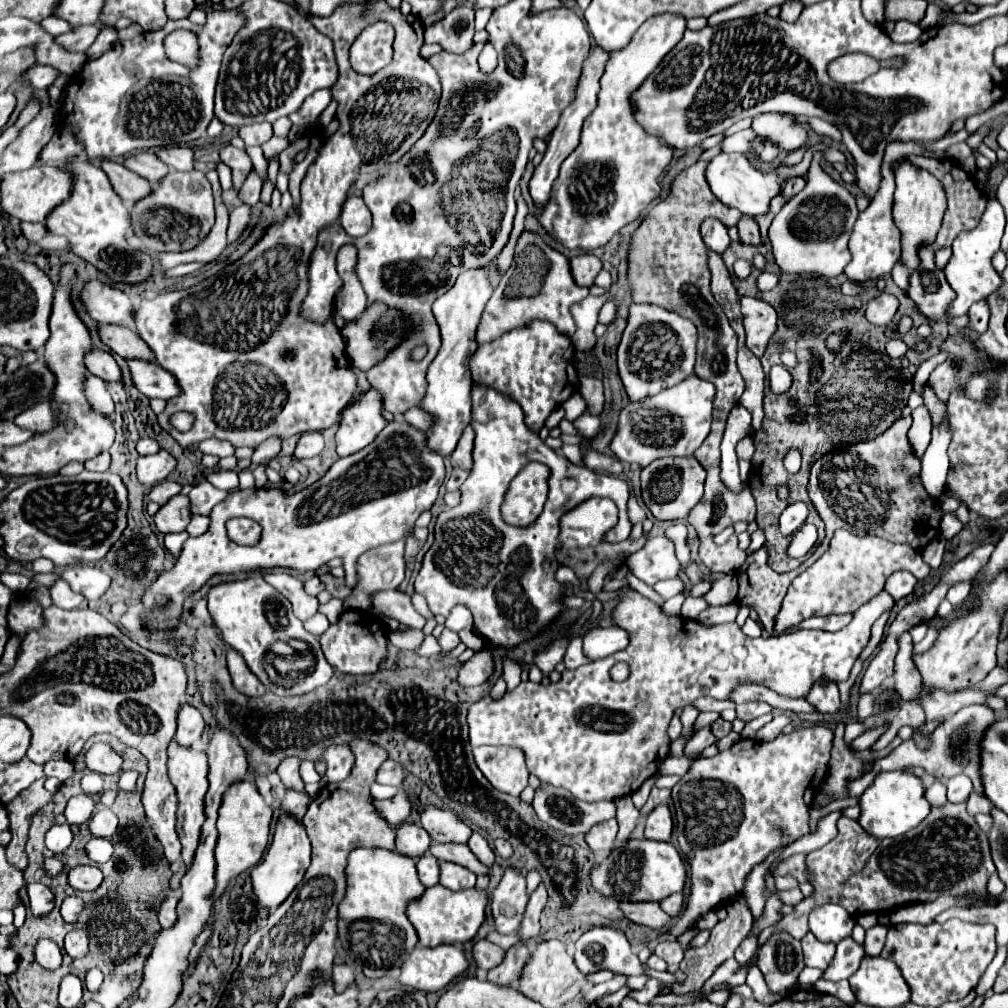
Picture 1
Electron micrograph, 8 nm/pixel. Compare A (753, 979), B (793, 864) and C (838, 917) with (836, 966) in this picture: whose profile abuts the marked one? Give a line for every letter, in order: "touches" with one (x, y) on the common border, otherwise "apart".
A: apart
B: apart
C: touches (843, 939)

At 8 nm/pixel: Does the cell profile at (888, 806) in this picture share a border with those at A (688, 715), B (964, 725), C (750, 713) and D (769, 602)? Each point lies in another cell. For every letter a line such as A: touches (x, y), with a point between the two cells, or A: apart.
A: apart
B: touches (880, 773)
C: apart
D: apart

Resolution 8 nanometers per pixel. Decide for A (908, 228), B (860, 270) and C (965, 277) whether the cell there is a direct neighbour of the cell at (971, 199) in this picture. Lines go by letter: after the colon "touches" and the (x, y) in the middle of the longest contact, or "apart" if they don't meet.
A: touches (941, 185)
B: touches (924, 156)
C: touches (974, 227)

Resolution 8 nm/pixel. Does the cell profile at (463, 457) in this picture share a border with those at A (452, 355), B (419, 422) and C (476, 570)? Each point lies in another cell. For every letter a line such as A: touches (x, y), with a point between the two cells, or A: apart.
A: touches (459, 440)
B: apart
C: touches (473, 447)

